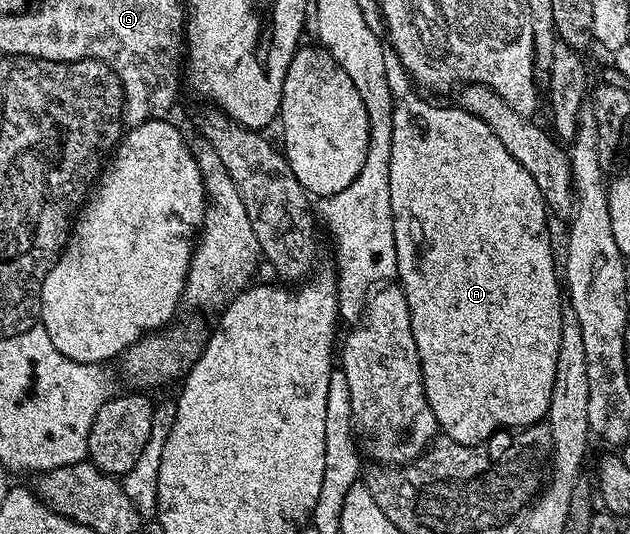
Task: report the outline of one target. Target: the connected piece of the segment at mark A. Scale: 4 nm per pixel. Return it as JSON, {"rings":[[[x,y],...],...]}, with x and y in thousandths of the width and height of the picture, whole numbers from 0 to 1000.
{"rings":[[[625,96],[611,97],[611,140],[617,148],[617,170],[627,187],[627,199],[624,200],[624,285],[617,290],[617,380],[624,395],[624,448],[630,463],[630,526],[640,543],[643,560],[649,567],[656,635],[662,642],[662,665],[671,697],[675,740],[681,747],[681,762],[687,762],[690,794],[708,824],[724,826],[733,833],[762,833],[767,826],[775,826],[789,809],[829,803],[832,796],[852,796],[868,779],[871,747],[878,740],[878,702],[884,702],[884,657],[890,650],[890,612],[894,610],[894,582],[897,577],[897,556],[890,547],[890,519],[889,513],[887,519],[881,513],[881,481],[875,476],[875,444],[868,438],[871,393],[867,376],[862,375],[859,358],[852,350],[852,343],[846,343],[846,328],[840,328],[840,320],[833,320],[833,313],[827,313],[827,305],[821,305],[821,298],[814,298],[814,290],[808,290],[808,283],[802,283],[795,260],[789,260],[789,253],[783,253],[783,245],[776,245],[776,238],[770,238],[770,230],[763,230],[763,223],[757,223],[757,215],[740,212],[737,204],[727,200],[714,204],[710,197],[689,197],[684,189],[671,189],[673,176],[656,157],[651,140],[643,133],[643,125],[637,118],[637,110]]]}

